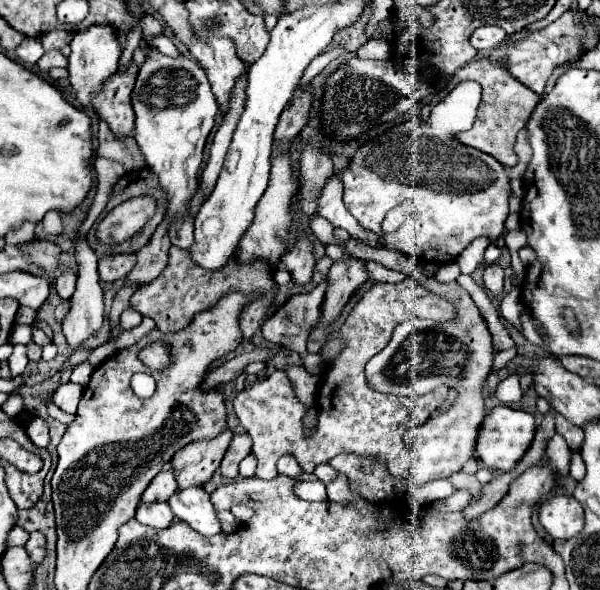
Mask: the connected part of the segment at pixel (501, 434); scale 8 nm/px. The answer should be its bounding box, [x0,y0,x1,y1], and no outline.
[476,406,536,472]

